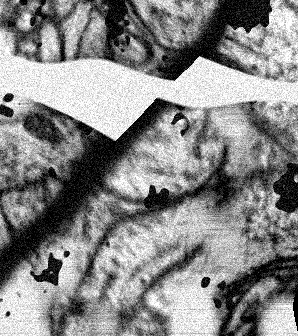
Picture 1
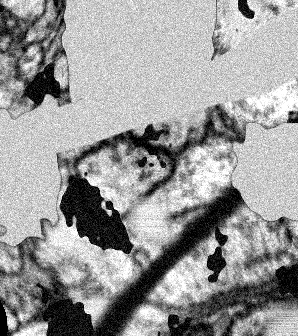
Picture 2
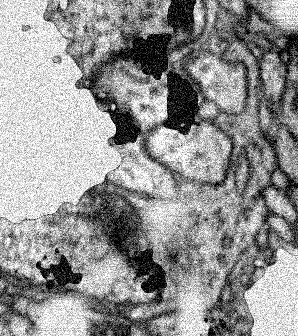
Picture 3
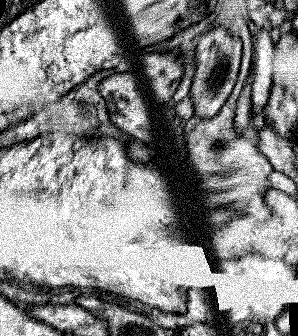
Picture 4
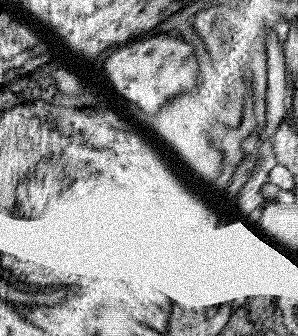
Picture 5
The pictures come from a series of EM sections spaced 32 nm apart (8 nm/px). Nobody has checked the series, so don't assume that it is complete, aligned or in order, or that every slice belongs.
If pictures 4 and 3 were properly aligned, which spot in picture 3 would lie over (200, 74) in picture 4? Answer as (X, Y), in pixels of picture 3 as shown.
(205, 88)

